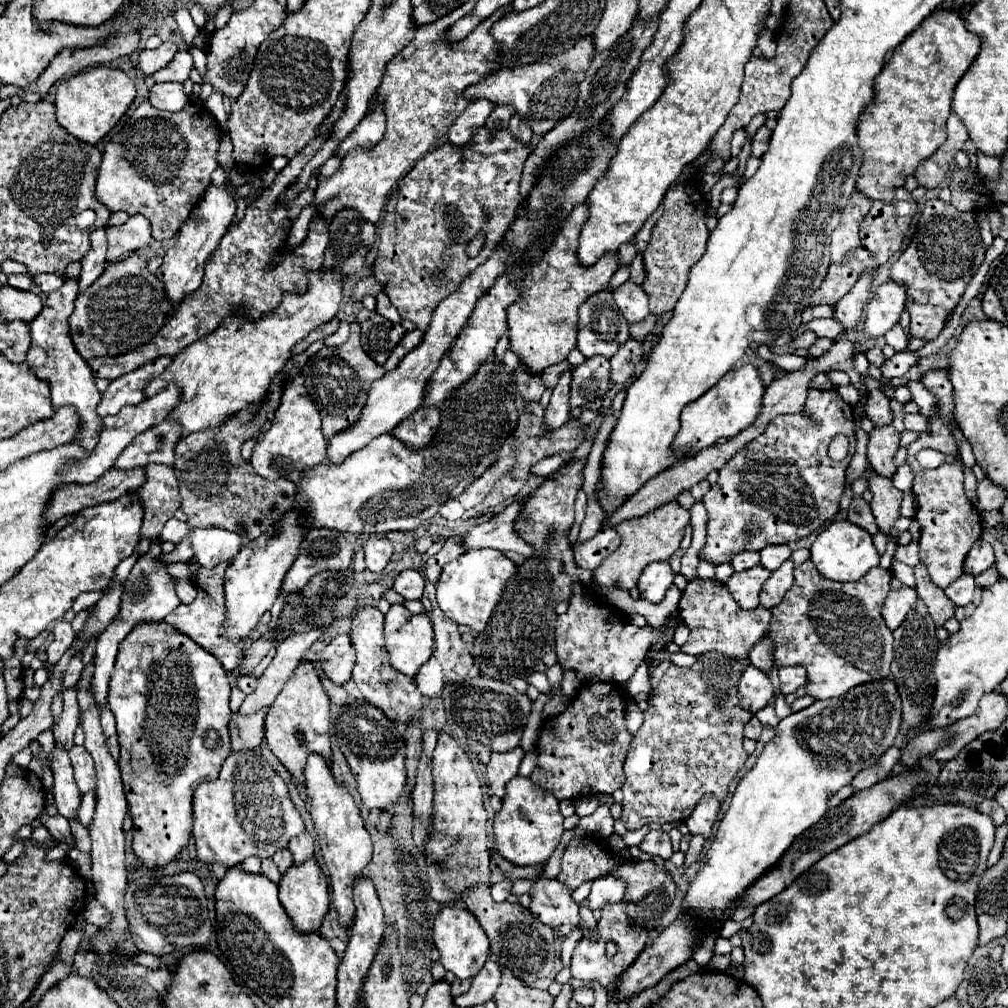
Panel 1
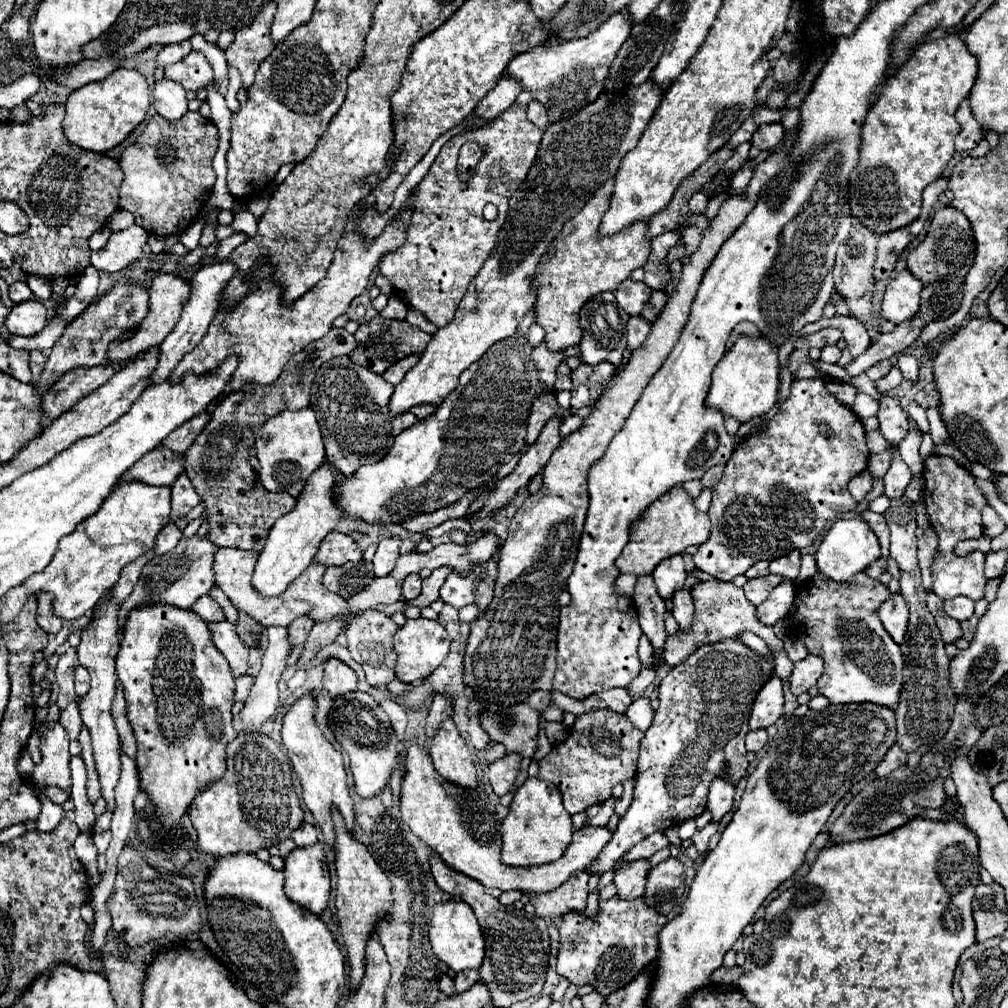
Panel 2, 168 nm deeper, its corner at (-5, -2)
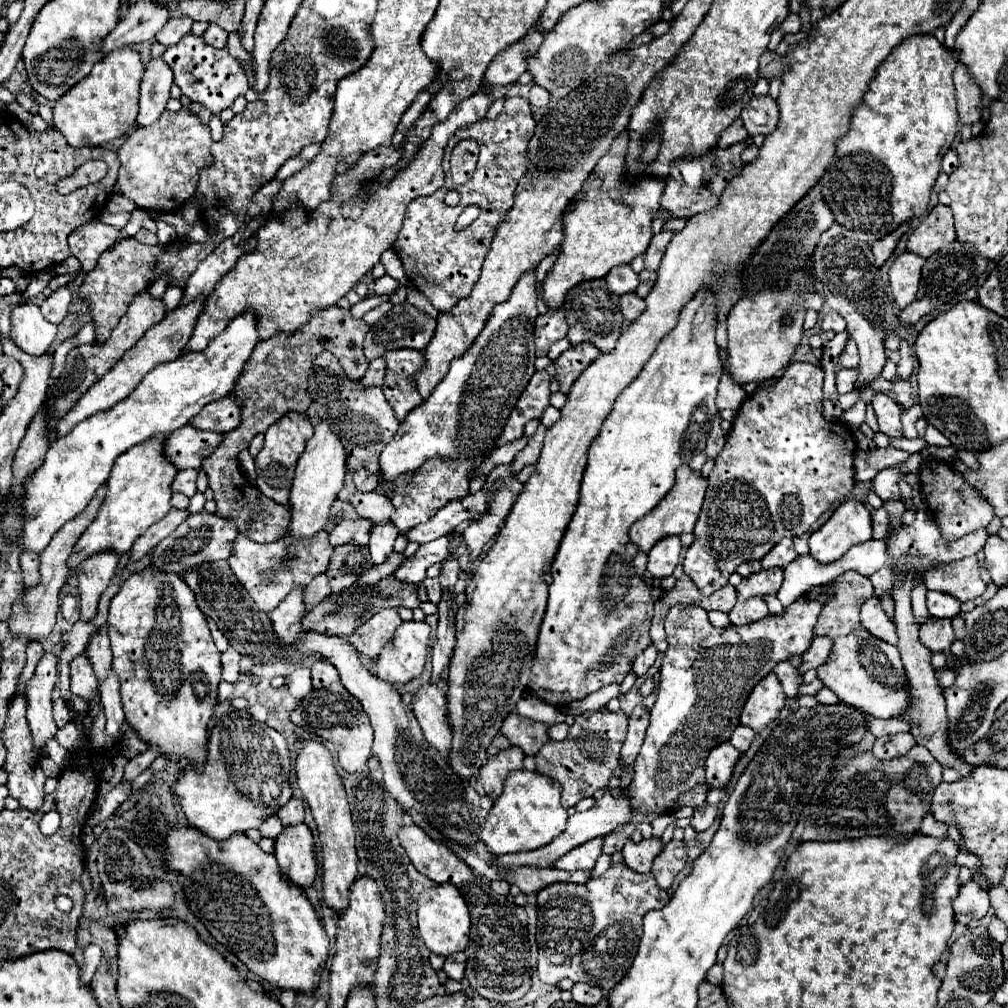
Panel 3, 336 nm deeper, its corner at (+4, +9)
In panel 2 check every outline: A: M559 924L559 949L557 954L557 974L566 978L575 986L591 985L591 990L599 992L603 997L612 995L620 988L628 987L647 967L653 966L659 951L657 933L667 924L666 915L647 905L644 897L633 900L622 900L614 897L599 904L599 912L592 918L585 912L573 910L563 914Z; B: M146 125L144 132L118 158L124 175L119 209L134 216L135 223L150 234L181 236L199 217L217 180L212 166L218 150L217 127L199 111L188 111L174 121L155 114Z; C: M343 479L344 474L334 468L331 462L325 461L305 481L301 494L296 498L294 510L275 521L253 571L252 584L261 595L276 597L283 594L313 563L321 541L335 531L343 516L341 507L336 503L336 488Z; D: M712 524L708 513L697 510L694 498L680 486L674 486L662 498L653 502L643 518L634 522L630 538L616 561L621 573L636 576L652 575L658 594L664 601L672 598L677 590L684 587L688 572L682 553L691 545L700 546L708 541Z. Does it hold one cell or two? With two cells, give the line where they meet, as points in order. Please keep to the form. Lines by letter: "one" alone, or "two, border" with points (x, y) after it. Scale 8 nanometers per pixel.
A: one
B: one
C: one
D: two, border (681, 554), (676, 553), (663, 559), (652, 570), (652, 574)

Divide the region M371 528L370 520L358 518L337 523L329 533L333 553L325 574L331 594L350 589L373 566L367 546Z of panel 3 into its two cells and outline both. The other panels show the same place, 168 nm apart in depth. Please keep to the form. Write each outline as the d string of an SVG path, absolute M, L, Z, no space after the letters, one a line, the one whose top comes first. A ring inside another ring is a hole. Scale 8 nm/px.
M367 519L344 520L337 523L336 527L329 533L329 543L332 546L346 545L348 542L367 545L371 528L373 528L372 523Z
M348 542L346 545L333 546L333 553L326 568L331 594L351 588L362 574L373 566L367 545Z

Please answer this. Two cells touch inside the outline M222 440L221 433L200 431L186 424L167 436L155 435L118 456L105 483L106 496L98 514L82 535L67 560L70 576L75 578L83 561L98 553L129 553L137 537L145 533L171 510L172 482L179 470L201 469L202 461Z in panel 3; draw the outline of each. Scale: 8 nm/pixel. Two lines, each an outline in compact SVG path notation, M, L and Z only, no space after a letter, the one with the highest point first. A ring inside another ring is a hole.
M186 424L166 436L163 455L178 470L201 469L202 461L222 440L221 433L200 431Z
M155 435L118 456L110 478L105 483L106 496L98 514L82 535L67 560L70 576L75 578L83 561L98 553L114 552L118 556L129 553L137 537L145 533L171 510L172 482L178 469L163 455L164 435Z

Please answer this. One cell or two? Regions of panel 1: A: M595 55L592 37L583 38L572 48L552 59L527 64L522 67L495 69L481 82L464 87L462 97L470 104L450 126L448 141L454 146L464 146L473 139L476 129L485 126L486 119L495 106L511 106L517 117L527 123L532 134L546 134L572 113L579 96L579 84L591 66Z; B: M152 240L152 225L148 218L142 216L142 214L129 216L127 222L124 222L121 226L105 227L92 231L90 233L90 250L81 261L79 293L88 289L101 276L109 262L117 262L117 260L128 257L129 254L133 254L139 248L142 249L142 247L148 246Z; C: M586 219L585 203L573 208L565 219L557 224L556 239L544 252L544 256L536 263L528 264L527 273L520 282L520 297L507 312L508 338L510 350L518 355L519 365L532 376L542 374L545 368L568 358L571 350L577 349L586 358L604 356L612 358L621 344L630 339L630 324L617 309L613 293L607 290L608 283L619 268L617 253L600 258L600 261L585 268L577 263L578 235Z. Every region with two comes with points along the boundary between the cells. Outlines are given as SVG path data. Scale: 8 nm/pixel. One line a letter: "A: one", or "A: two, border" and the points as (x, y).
A: two, border (470, 103), (474, 100), (486, 100), (493, 107)
B: two, border (105, 228), (107, 241), (105, 259), (108, 262)
C: two, border (606, 289), (601, 289), (590, 295), (579, 306), (576, 326), (577, 346)

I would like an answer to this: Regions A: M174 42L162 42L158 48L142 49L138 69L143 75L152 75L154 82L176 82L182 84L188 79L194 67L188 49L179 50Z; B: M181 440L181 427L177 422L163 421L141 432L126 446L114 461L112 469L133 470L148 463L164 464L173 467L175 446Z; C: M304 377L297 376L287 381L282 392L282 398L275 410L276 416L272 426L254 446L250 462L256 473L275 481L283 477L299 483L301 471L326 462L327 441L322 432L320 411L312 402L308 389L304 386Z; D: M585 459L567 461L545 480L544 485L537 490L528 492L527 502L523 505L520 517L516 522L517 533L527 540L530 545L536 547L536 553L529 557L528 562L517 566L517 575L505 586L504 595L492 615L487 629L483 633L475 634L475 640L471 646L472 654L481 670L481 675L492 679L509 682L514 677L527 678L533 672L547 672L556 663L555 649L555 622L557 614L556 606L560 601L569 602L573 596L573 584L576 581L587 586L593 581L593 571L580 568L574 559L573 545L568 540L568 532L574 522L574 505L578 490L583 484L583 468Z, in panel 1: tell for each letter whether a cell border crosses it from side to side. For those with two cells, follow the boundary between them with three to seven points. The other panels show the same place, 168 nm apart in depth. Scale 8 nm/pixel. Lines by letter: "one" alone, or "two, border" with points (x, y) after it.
A: two, border (178, 49), (166, 65), (151, 74)
B: one
C: one
D: one

